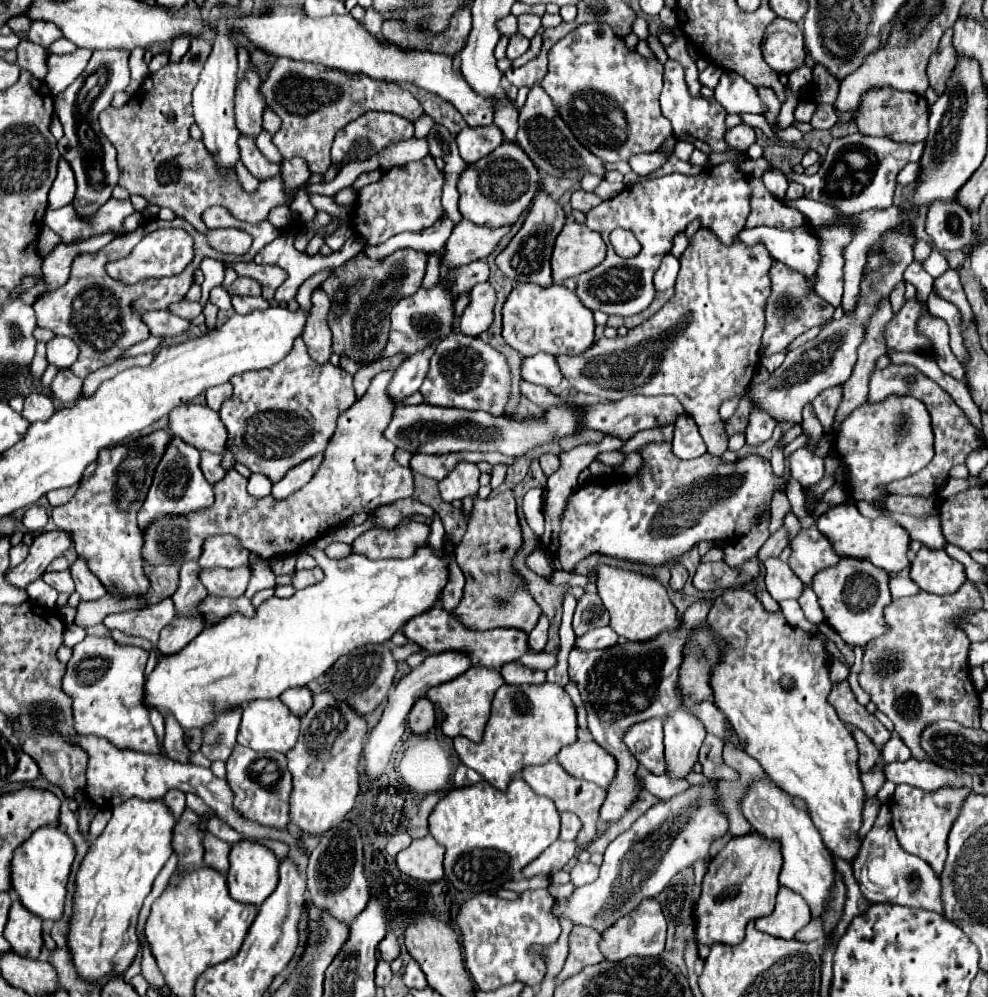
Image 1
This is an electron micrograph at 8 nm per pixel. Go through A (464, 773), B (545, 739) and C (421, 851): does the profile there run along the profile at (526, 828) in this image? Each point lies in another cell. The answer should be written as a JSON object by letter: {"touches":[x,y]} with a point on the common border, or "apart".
{"A":{"touches":[466,785]},"B":{"touches":[497,787]},"C":{"touches":[444,852]}}

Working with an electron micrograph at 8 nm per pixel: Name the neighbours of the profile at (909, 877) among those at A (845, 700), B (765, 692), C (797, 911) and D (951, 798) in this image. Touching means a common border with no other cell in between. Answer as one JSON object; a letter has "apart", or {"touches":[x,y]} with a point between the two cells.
{"A":"apart","B":{"touches":[858,850]},"C":"apart","D":{"touches":[913,853]}}

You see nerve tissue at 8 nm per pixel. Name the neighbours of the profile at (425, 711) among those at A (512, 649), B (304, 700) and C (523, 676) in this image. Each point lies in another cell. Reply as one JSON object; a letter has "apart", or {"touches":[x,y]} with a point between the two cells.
{"A":"apart","B":"apart","C":"apart"}

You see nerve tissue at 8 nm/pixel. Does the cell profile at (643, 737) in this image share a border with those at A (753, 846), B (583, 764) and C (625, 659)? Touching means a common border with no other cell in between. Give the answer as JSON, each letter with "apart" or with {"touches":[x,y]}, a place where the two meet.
{"A":"apart","B":"apart","C":{"touches":[629,728]}}

